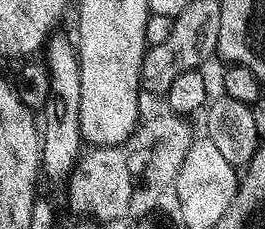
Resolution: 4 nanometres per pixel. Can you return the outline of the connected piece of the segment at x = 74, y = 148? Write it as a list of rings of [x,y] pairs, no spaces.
[[[58,33],[47,40],[45,53],[44,65],[48,72],[49,91],[44,106],[40,110],[41,170],[44,177],[47,176],[54,183],[63,184],[79,160],[80,145],[82,146],[84,141],[79,129],[79,63],[73,42],[71,40],[69,42]]]

